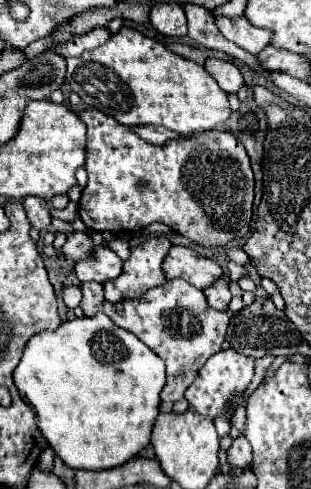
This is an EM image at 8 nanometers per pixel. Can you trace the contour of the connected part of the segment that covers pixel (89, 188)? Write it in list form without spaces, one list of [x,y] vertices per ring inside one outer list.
[[[86,108],[78,116],[88,128],[88,184],[82,190],[82,198],[78,202],[78,214],[88,230],[110,232],[120,236],[152,222],[164,222],[172,226],[178,234],[202,244],[204,248],[226,246],[232,240],[248,236],[252,220],[254,176],[244,146],[230,132],[206,130],[194,136],[180,136],[178,142],[168,142],[166,146],[154,146],[138,138],[130,128],[122,126],[120,122],[114,122],[114,118],[108,118],[100,110]]]

